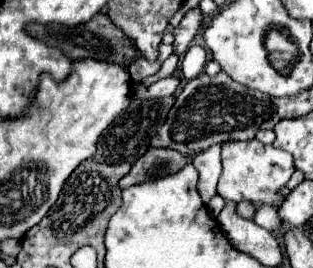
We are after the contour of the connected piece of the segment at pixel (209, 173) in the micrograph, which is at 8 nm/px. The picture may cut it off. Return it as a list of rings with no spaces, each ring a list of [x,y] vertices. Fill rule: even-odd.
[[[223,144],[213,145],[193,160],[193,166],[197,166],[197,172],[199,172],[197,190],[199,190],[205,204],[217,194],[215,188],[217,188],[217,180],[219,180],[219,174],[221,174],[220,155],[222,146]]]

